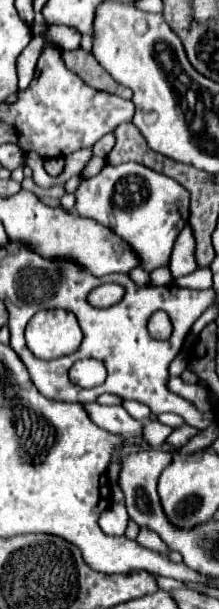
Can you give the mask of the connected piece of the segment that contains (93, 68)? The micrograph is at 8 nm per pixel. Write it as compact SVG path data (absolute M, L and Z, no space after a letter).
M74 49L74 51L62 51L62 59L66 63L66 67L70 71L74 71L76 75L82 77L82 81L86 81L90 87L100 89L100 91L108 91L114 95L120 95L124 99L132 99L132 91L124 85L120 85L118 81L114 81L108 71L92 57L92 53L82 51L82 49Z

